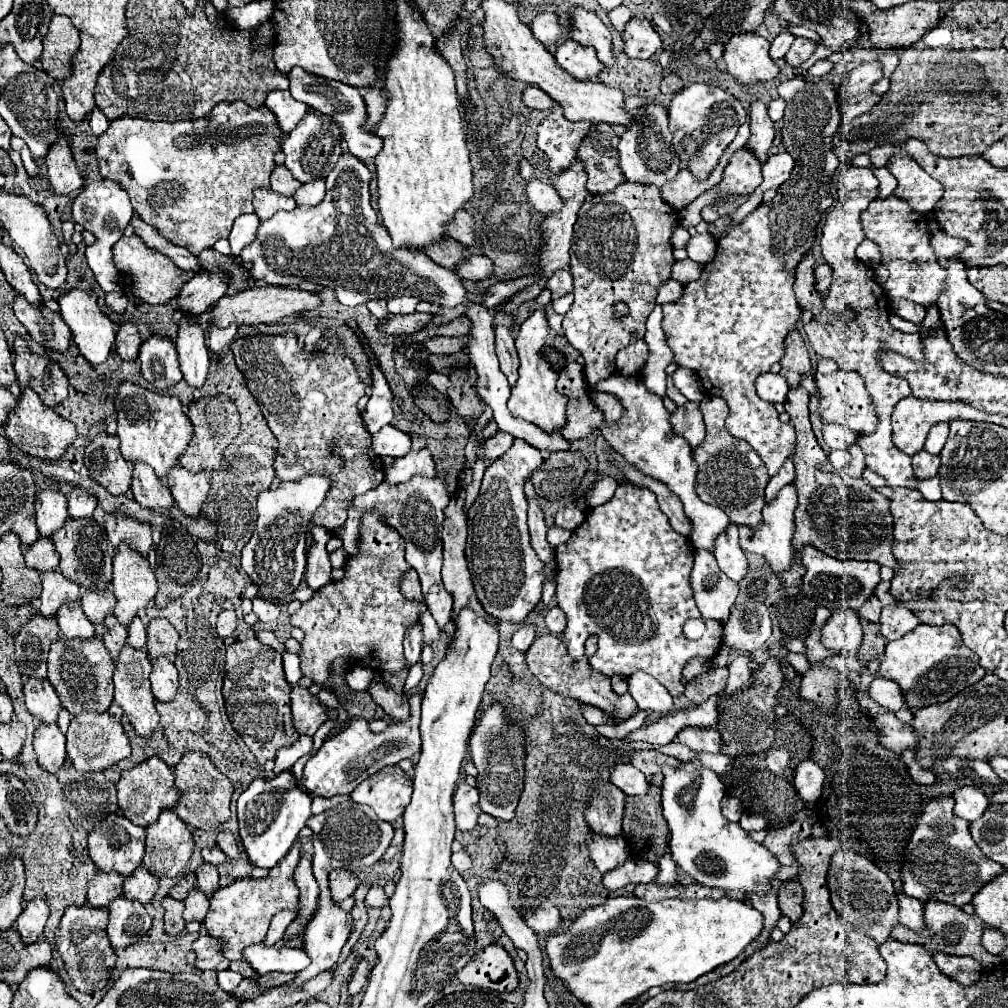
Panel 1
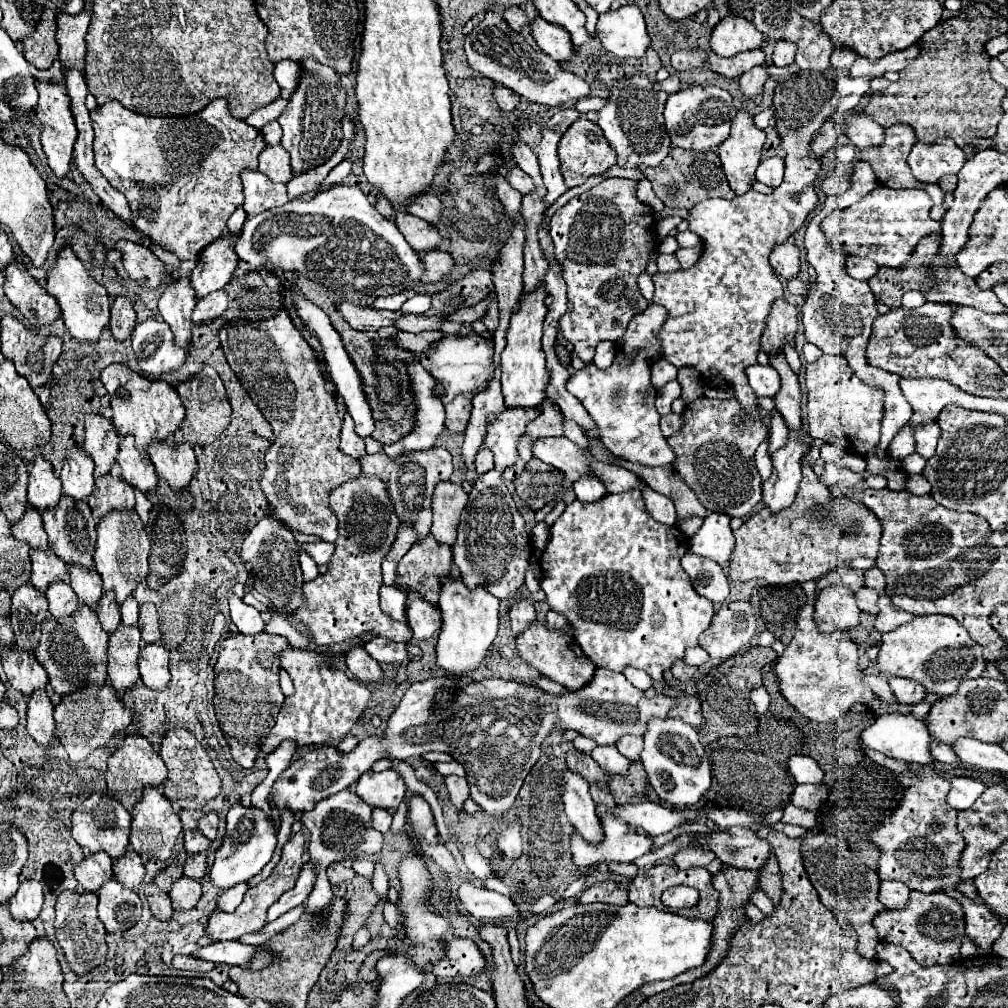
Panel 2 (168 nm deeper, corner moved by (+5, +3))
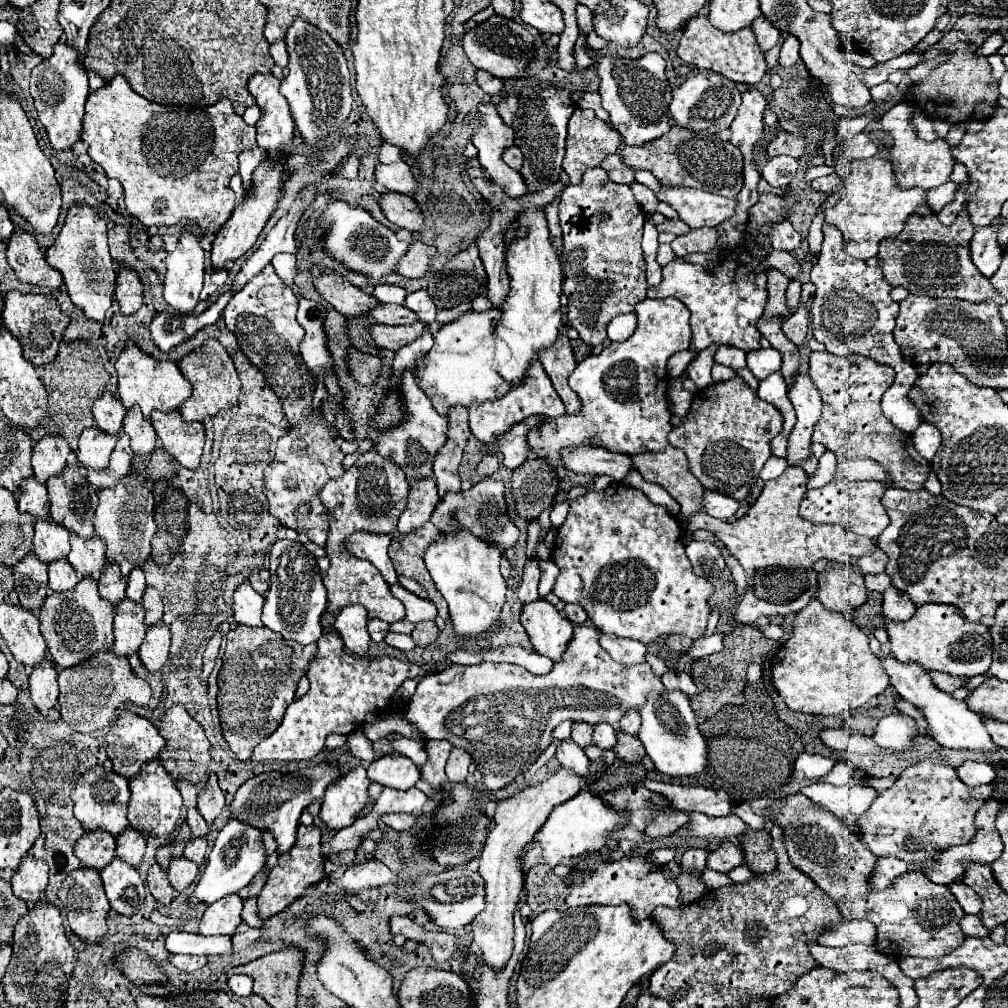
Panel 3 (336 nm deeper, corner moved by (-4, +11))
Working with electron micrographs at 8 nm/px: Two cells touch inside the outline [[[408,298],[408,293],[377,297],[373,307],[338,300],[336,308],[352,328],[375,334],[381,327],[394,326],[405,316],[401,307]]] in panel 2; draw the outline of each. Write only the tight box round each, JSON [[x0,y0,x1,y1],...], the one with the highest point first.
[[373,293,409,311],[336,300,405,334]]

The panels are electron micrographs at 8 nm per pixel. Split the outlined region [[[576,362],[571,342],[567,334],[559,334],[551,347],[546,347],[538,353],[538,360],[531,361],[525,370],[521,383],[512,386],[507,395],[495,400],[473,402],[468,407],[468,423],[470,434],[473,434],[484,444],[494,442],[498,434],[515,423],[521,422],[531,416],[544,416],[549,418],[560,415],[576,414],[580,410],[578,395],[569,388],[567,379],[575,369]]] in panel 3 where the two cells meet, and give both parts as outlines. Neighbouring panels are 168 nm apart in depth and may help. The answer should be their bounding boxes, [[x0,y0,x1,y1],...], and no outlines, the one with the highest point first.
[[538,334,580,414],[468,360,566,444]]

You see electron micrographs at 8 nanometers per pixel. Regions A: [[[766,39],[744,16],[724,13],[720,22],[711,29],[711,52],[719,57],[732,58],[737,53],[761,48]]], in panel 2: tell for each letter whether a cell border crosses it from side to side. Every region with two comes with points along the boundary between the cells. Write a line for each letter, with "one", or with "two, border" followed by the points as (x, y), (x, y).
A: one

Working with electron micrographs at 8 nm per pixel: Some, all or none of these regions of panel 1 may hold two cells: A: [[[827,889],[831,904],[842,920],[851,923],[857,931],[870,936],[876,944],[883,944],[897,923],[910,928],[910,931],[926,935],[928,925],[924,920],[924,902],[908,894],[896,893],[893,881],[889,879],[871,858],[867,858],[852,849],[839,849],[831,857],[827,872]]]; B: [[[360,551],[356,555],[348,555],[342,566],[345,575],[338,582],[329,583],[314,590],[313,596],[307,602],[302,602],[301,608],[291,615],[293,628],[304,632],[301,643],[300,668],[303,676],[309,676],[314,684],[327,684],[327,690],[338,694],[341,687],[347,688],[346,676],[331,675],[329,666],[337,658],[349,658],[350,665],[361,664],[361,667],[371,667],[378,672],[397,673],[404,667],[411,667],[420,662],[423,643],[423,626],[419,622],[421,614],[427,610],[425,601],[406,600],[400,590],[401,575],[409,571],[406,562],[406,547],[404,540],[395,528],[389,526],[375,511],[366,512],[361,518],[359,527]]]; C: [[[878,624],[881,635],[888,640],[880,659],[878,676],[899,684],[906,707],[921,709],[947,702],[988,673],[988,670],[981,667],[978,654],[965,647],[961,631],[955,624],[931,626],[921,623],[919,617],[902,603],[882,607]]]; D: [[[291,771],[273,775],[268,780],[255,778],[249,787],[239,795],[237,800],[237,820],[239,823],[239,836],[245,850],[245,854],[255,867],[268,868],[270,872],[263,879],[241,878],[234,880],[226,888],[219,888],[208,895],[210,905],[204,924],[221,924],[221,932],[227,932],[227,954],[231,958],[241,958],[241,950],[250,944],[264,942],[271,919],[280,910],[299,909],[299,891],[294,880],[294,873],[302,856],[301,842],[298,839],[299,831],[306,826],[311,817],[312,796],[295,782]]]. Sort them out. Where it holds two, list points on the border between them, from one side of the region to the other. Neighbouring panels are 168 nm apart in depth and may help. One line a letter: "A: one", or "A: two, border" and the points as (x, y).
A: two, border (896, 893), (898, 908), (898, 922)
B: two, border (418, 621), (414, 622), (407, 629), (402, 639), (403, 659), (406, 666)
C: two, border (922, 623), (919, 623), (897, 639), (888, 641)
D: two, border (297, 838), (285, 854), (272, 869)

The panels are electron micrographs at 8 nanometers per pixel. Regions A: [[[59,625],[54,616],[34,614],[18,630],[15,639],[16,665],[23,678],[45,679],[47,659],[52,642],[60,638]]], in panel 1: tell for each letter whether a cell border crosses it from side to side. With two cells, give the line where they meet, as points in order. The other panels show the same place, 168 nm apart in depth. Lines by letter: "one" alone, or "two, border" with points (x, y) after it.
A: one

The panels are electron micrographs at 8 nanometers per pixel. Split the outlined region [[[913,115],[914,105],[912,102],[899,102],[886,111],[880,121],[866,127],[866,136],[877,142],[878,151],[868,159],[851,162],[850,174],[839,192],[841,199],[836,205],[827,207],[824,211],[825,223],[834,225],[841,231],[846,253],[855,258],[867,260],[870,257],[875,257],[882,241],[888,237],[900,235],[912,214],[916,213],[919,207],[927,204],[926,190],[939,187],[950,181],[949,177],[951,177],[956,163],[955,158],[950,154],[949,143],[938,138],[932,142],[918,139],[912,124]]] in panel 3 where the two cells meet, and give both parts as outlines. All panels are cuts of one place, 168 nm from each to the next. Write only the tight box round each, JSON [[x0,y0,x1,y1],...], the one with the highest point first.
[[880,102,956,189],[825,121,927,260]]

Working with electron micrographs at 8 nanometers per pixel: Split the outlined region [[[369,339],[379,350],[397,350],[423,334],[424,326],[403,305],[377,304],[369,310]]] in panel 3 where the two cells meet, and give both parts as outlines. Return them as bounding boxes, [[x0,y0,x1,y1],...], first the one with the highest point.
[[367,304,418,326],[369,322,424,350]]

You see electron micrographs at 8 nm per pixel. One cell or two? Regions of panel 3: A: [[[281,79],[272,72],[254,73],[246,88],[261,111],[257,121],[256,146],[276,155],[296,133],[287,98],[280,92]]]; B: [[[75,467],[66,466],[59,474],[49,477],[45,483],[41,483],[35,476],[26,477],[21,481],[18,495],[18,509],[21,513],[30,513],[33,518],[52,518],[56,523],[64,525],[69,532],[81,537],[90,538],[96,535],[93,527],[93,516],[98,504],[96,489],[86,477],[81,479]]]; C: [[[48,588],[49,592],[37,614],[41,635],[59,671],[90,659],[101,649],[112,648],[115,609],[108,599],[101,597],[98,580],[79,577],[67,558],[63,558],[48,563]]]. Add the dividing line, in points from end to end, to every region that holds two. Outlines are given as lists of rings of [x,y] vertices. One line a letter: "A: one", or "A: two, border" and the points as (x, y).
A: one
B: two, border (45, 483), (48, 500), (50, 517)
C: two, border (80, 577), (74, 587), (69, 590), (49, 591)

